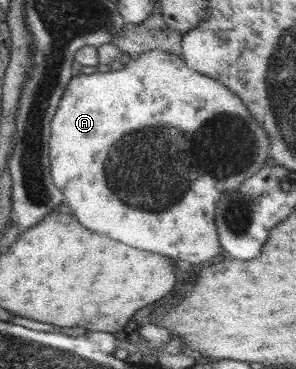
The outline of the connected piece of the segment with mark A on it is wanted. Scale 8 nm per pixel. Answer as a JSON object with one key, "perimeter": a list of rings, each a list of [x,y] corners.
{"perimeter":[[[163,50],[143,52],[130,59],[127,65],[120,70],[109,72],[94,72],[91,74],[78,73],[69,79],[64,92],[59,98],[59,103],[50,121],[50,136],[48,139],[48,160],[52,184],[62,193],[63,203],[72,211],[76,220],[89,231],[97,235],[103,233],[111,239],[119,241],[128,247],[159,254],[171,261],[182,263],[208,264],[221,258],[223,253],[217,241],[215,229],[215,208],[218,199],[224,193],[239,187],[248,177],[255,175],[263,166],[271,164],[268,155],[270,139],[267,132],[257,123],[241,103],[240,99],[227,90],[226,87],[208,78],[198,71],[192,70],[184,62],[182,56],[176,56]]]}

